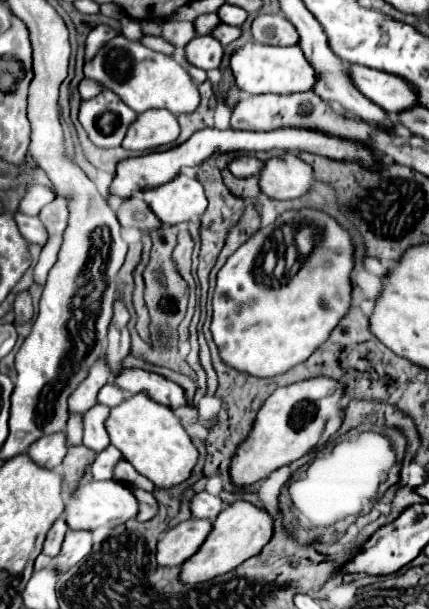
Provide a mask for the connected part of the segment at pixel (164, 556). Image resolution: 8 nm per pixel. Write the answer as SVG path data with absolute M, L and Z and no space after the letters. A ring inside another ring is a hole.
M192 518L170 528L158 540L156 562L160 566L180 566L200 548L210 530L212 530L210 520L192 520Z

